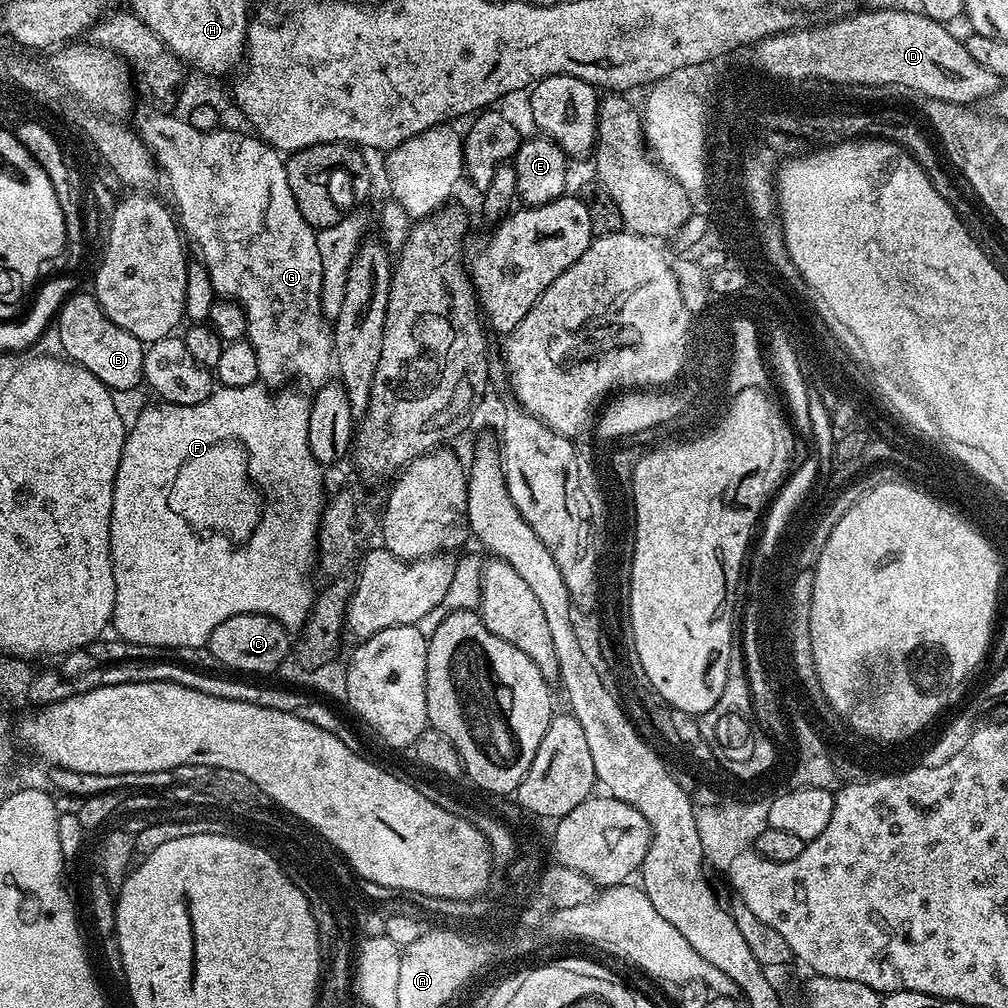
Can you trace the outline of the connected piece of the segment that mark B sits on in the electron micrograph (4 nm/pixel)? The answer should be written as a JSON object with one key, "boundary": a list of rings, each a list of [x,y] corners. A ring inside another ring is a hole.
{"boundary":[[[77,291],[68,297],[60,305],[58,315],[54,320],[56,336],[60,339],[59,351],[69,360],[80,364],[94,378],[98,378],[102,383],[112,389],[113,393],[128,392],[131,388],[141,387],[144,371],[142,362],[144,361],[145,341],[134,338],[122,326],[118,326],[100,308],[95,295]]]}

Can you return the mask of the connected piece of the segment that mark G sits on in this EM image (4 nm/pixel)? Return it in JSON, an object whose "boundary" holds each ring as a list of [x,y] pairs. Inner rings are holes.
{"boundary":[[[156,112],[153,116],[144,116],[138,123],[138,131],[140,133],[141,140],[144,141],[148,146],[149,152],[154,157],[154,163],[158,169],[159,175],[164,176],[164,184],[168,187],[167,199],[170,201],[171,207],[174,209],[174,215],[178,221],[178,227],[182,233],[183,239],[186,241],[187,247],[190,249],[191,255],[204,267],[206,274],[210,276],[210,282],[212,283],[212,289],[216,292],[217,297],[233,300],[236,304],[239,304],[240,309],[246,314],[246,322],[248,323],[248,334],[246,340],[252,344],[254,354],[257,355],[258,362],[258,376],[261,381],[269,389],[280,390],[288,384],[291,380],[305,380],[306,383],[312,384],[311,386],[319,386],[321,384],[329,383],[330,376],[328,371],[331,373],[334,368],[334,353],[332,351],[332,330],[330,327],[329,317],[324,315],[322,310],[322,302],[320,301],[320,291],[322,290],[322,254],[318,254],[318,242],[316,241],[317,229],[312,228],[307,222],[306,218],[302,218],[302,214],[298,210],[298,202],[294,202],[294,194],[290,194],[290,182],[286,182],[286,160],[281,153],[277,152],[275,148],[270,147],[269,144],[265,144],[263,140],[257,138],[255,135],[247,134],[245,131],[227,131],[227,130],[213,130],[210,132],[203,132],[198,130],[194,126],[190,126],[187,119],[181,118],[175,114],[169,114],[169,116],[163,116],[162,113]]]}

